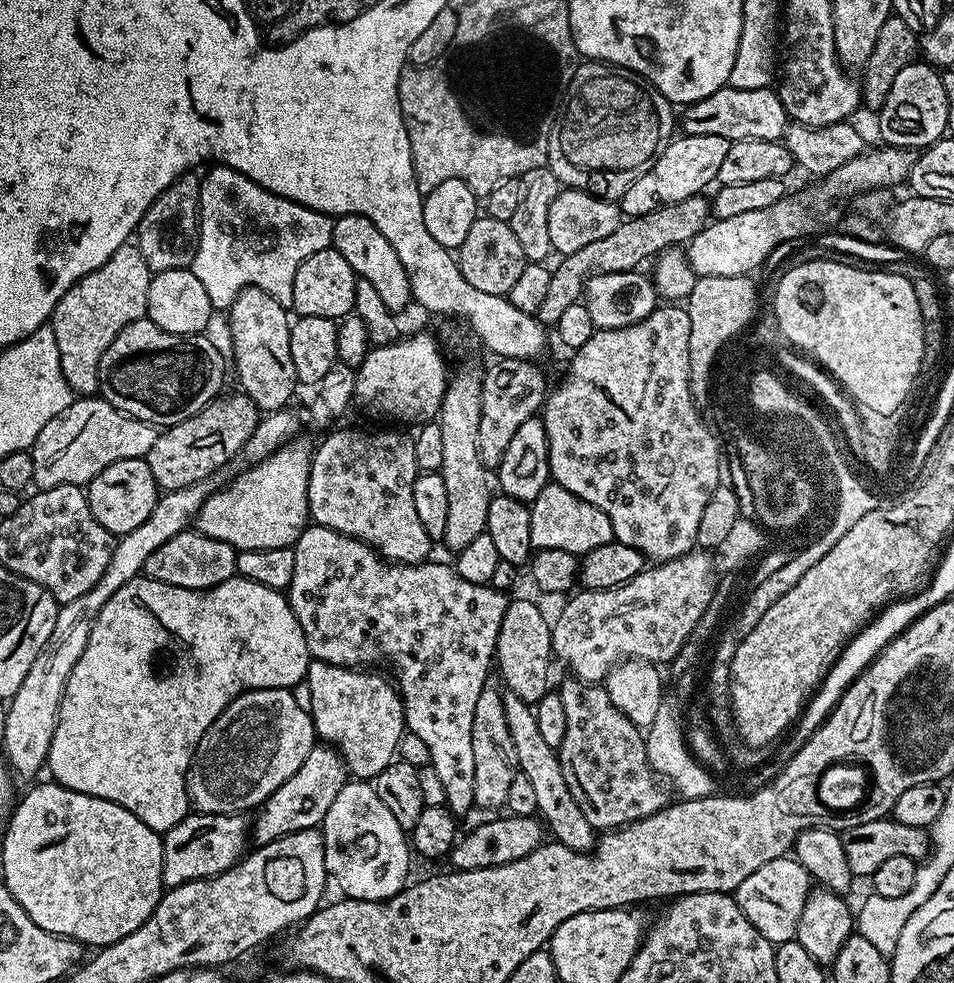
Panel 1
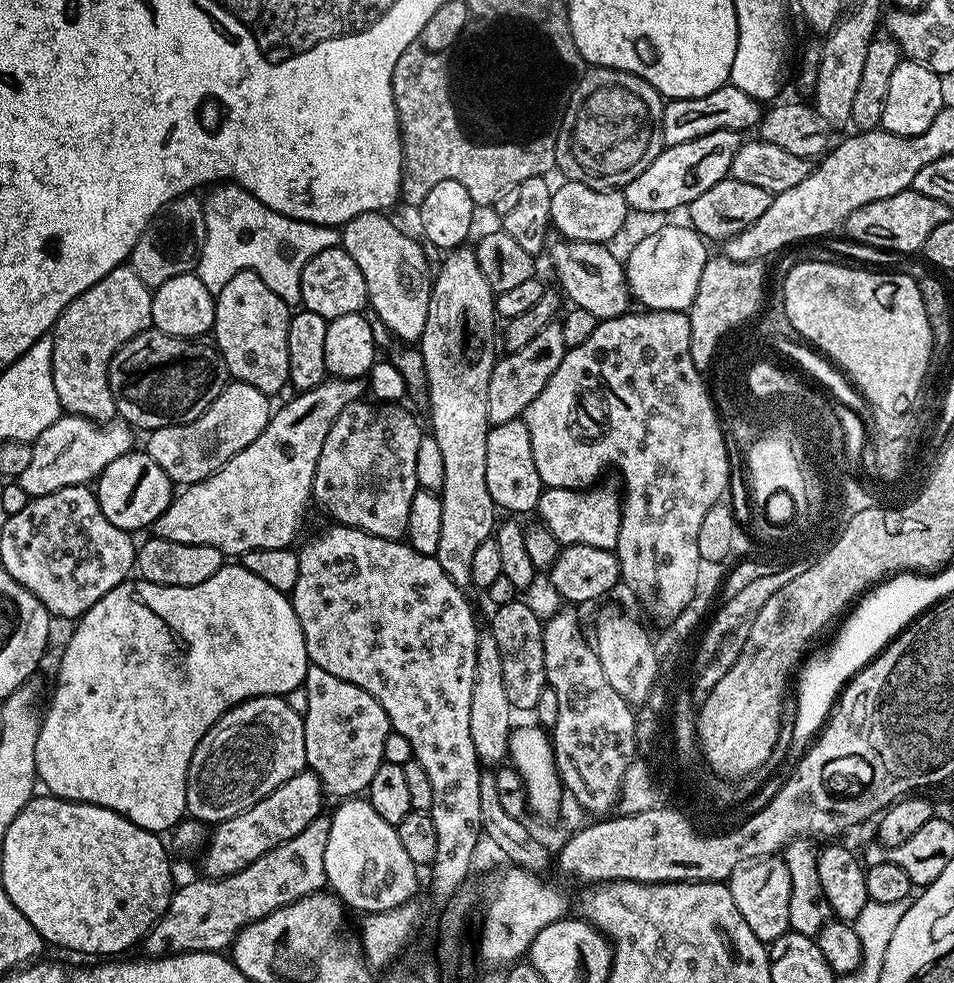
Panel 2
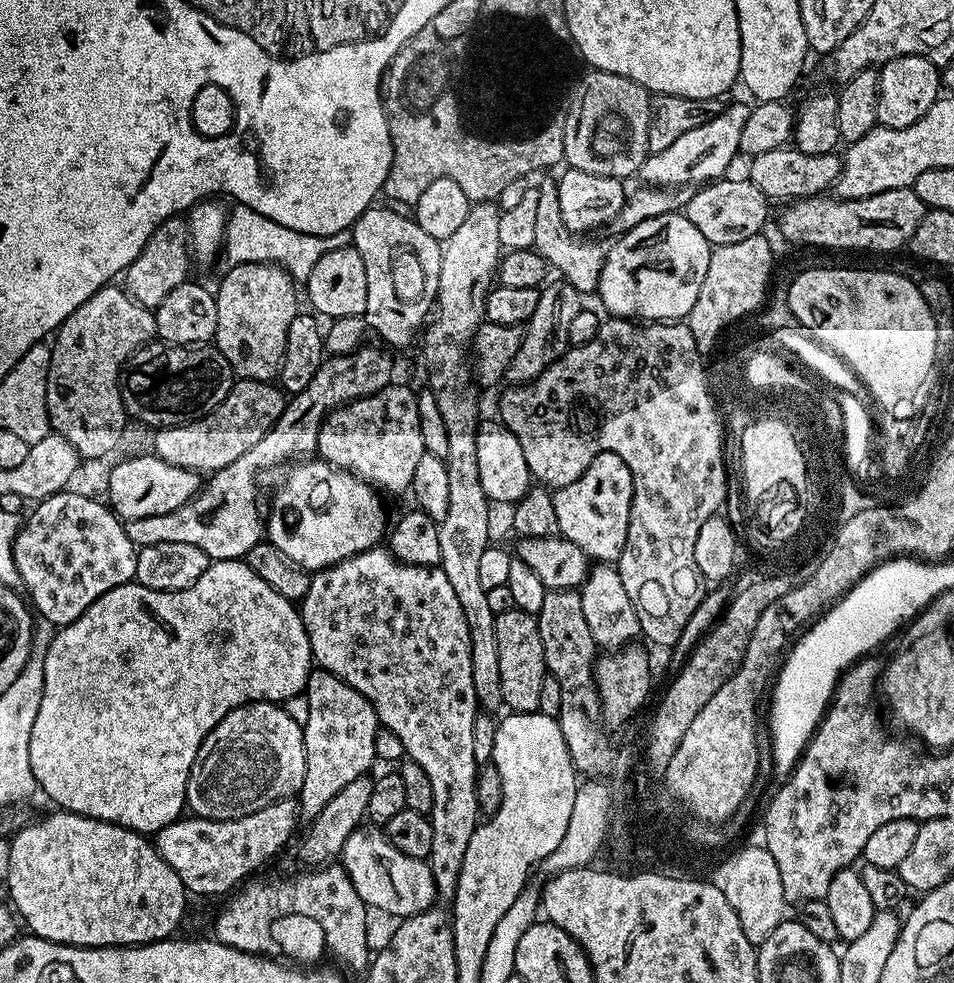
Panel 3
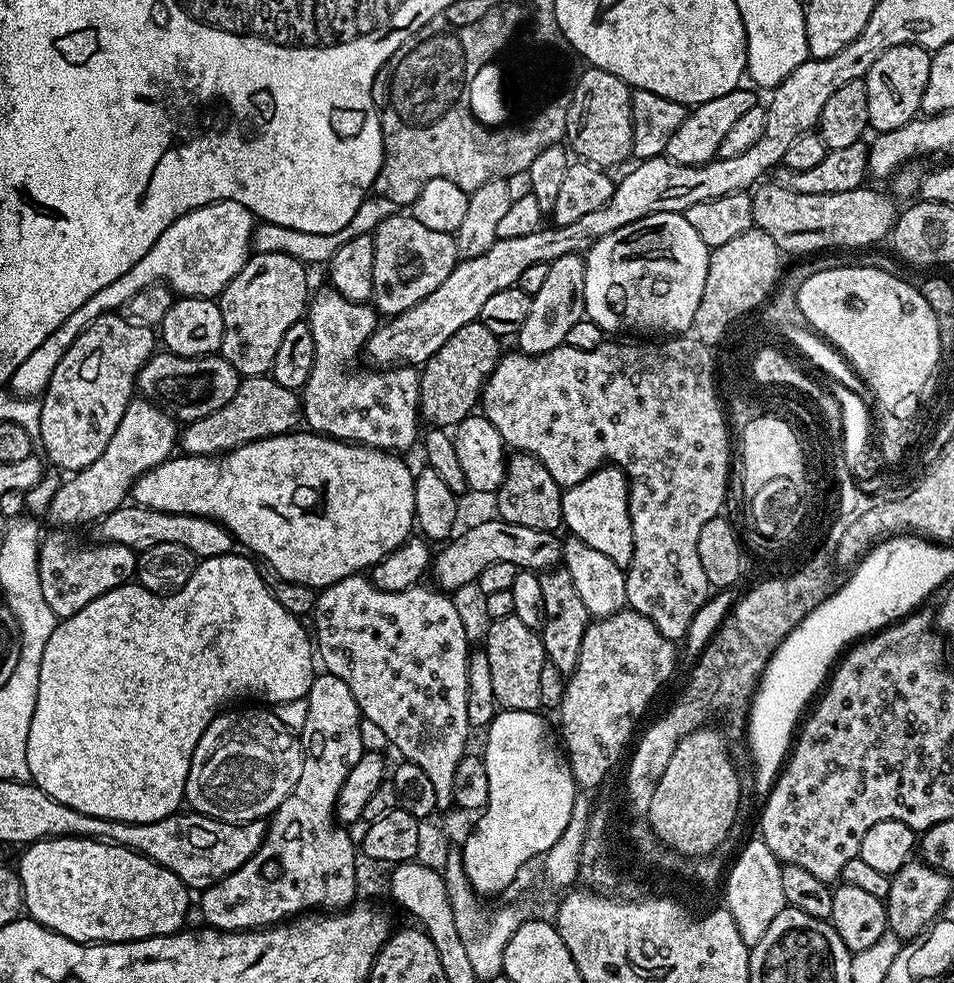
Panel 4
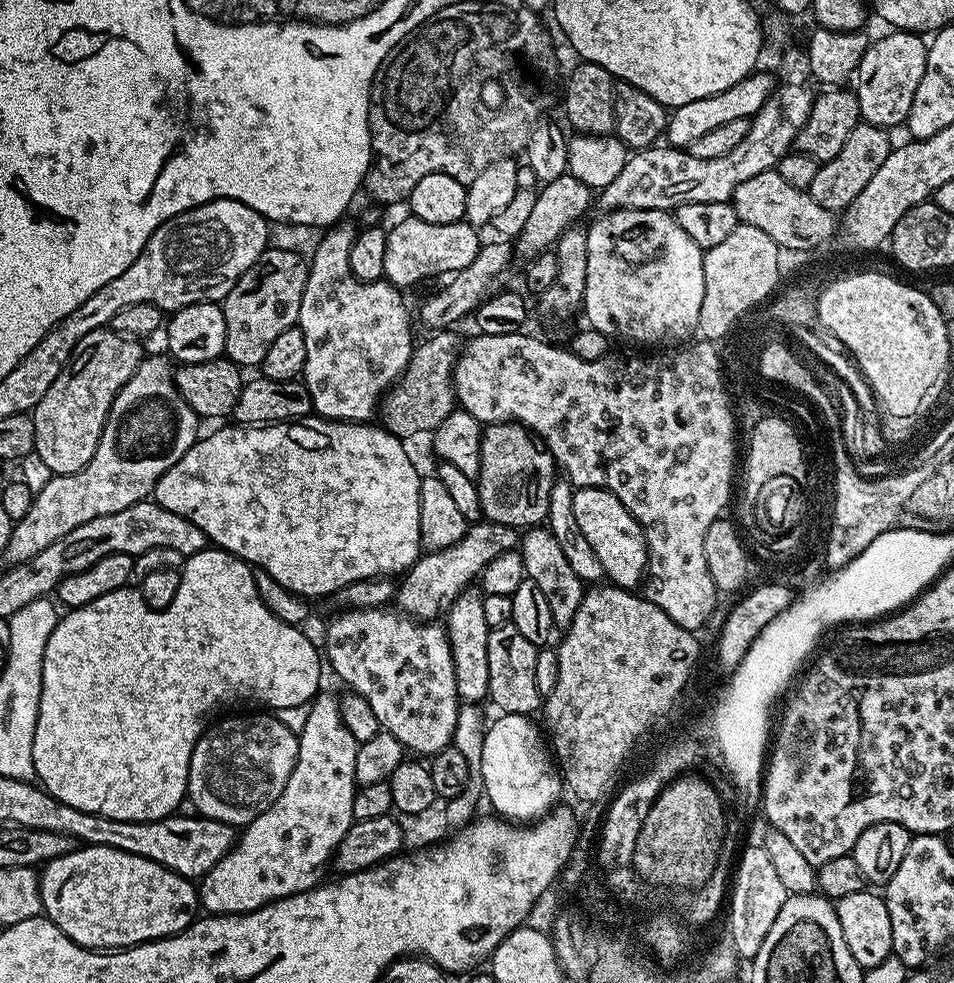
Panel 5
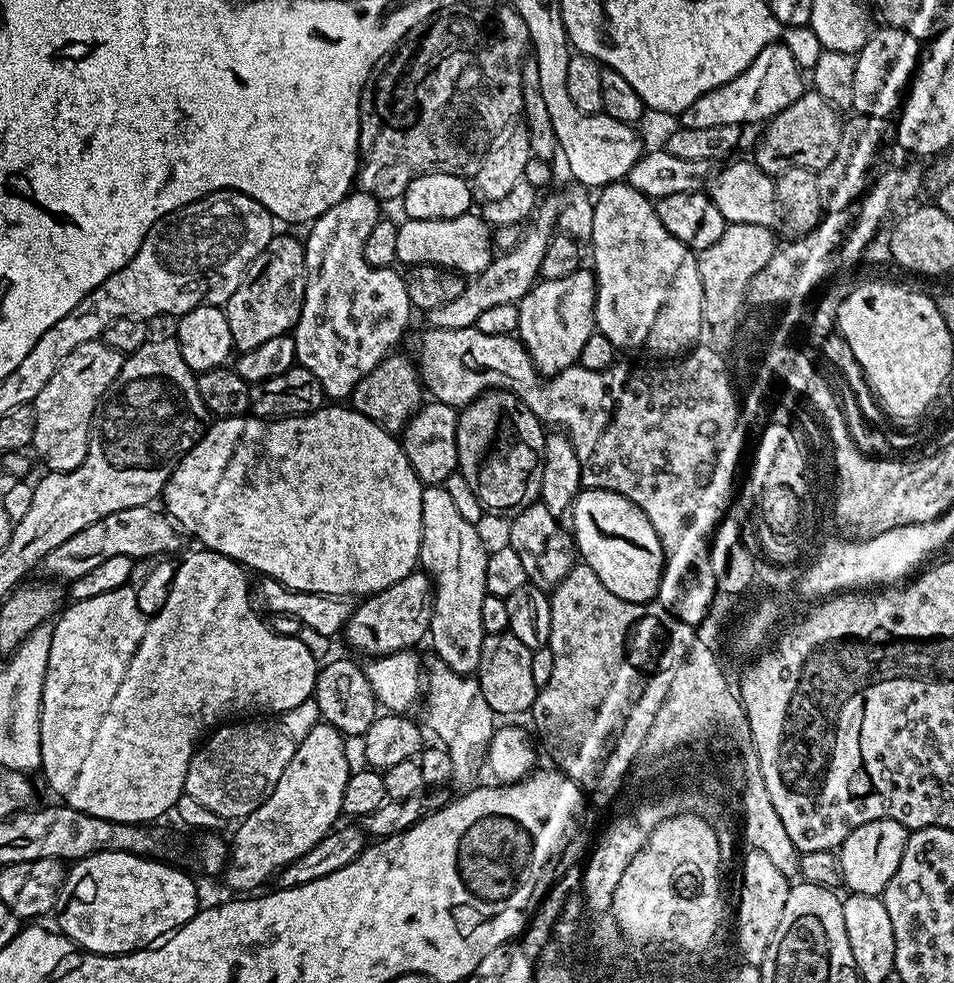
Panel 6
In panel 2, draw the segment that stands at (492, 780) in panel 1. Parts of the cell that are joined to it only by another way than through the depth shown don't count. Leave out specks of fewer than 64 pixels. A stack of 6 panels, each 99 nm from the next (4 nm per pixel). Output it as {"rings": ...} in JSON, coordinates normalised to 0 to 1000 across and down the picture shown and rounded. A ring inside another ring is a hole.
{"rings":[[[515,641],[504,642],[501,649],[501,673],[497,675],[497,703],[493,705],[493,752],[497,755],[499,772],[504,778],[524,779],[534,772],[532,755],[539,740],[537,727],[539,721],[534,708],[530,707],[530,690],[526,686],[526,664],[522,661],[522,653],[518,653]]]}

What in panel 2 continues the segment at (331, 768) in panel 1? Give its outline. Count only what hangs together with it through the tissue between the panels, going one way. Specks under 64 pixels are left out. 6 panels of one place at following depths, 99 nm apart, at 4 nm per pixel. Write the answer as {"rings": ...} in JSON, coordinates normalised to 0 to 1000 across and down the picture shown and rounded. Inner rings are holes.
{"rings":[[[320,783],[308,787],[308,791],[291,800],[291,804],[279,808],[279,812],[262,820],[262,824],[240,834],[233,834],[221,843],[216,862],[213,864],[213,867],[215,866],[213,890],[232,895],[234,891],[244,891],[258,885],[262,877],[270,877],[270,873],[275,873],[296,857],[317,848],[317,844],[321,844],[321,840],[325,840],[329,832],[338,829],[339,822],[335,821],[339,820],[340,814],[342,815],[340,801],[327,784]]]}

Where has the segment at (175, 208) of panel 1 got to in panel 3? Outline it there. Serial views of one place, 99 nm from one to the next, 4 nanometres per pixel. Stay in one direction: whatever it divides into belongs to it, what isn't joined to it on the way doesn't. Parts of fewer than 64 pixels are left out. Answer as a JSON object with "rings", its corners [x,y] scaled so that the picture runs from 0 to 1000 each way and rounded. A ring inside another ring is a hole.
{"rings":[[[182,219],[171,224],[161,238],[157,238],[149,258],[145,258],[145,262],[140,262],[140,267],[128,279],[128,292],[139,305],[162,315],[173,305],[174,299],[178,299],[178,295],[194,289],[198,284],[197,272],[202,272],[202,269],[196,223]]]}

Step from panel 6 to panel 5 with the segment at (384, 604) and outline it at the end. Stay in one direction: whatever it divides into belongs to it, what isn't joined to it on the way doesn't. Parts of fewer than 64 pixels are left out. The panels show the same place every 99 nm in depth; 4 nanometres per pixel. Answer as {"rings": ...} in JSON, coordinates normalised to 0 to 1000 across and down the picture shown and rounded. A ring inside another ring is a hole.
{"rings":[[[515,531],[496,532],[486,545],[476,551],[476,555],[468,555],[461,562],[445,561],[440,569],[432,573],[426,585],[418,591],[413,609],[414,617],[433,631],[460,632],[474,620],[478,609],[485,602],[492,601],[494,594],[491,593],[494,590],[496,593],[509,575],[518,572],[522,564],[538,561],[542,553],[542,538]]]}

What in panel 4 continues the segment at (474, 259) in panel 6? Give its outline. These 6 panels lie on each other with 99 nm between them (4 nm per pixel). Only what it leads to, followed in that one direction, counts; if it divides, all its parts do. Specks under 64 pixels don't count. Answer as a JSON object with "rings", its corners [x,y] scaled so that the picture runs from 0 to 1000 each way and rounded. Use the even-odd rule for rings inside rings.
{"rings":[[[431,218],[407,220],[394,236],[389,237],[392,246],[392,295],[389,308],[395,318],[410,323],[430,315],[447,299],[455,299],[463,287],[476,275],[480,268],[478,241],[475,237],[463,234],[450,234],[442,230]]]}

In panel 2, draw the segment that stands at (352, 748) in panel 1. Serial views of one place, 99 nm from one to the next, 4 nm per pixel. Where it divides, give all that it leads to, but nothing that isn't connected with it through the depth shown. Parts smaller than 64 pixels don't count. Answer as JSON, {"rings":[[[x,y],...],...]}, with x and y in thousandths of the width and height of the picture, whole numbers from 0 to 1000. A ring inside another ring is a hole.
{"rings":[[[330,678],[323,681],[318,704],[320,778],[334,791],[345,811],[376,811],[388,800],[396,779],[403,776],[401,759],[411,744],[405,722],[384,702]]]}

